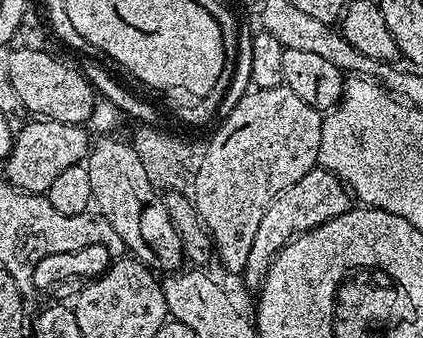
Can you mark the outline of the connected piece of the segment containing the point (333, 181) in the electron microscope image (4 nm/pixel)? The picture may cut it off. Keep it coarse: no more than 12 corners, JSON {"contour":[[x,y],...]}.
{"contour":[[315,166],[268,206],[248,250],[261,289],[287,242],[350,211],[342,179]]}

